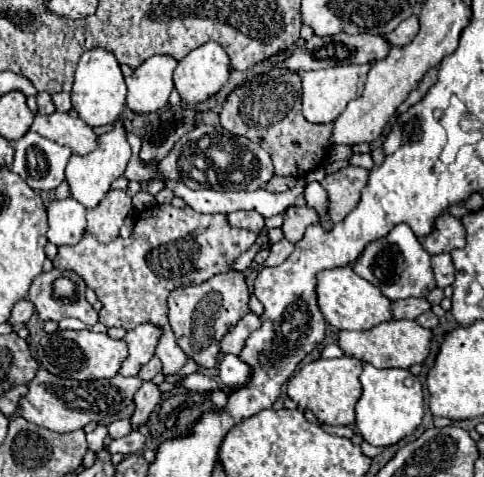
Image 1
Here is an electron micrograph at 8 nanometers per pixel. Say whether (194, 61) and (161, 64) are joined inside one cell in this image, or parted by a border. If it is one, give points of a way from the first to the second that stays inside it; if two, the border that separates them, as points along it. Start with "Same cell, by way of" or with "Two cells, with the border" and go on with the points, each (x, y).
Two cells, with the border (175, 88), (173, 76), (174, 71), (178, 66), (178, 60)

